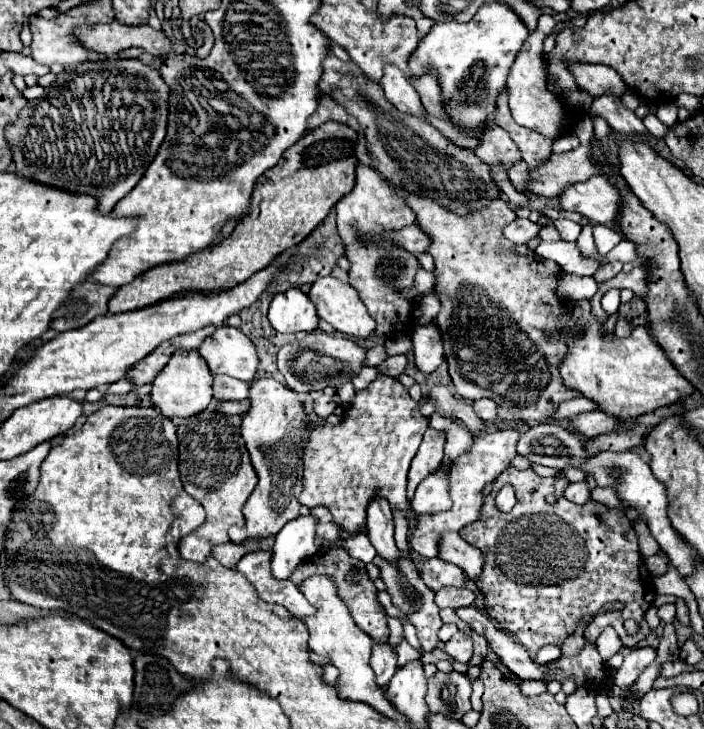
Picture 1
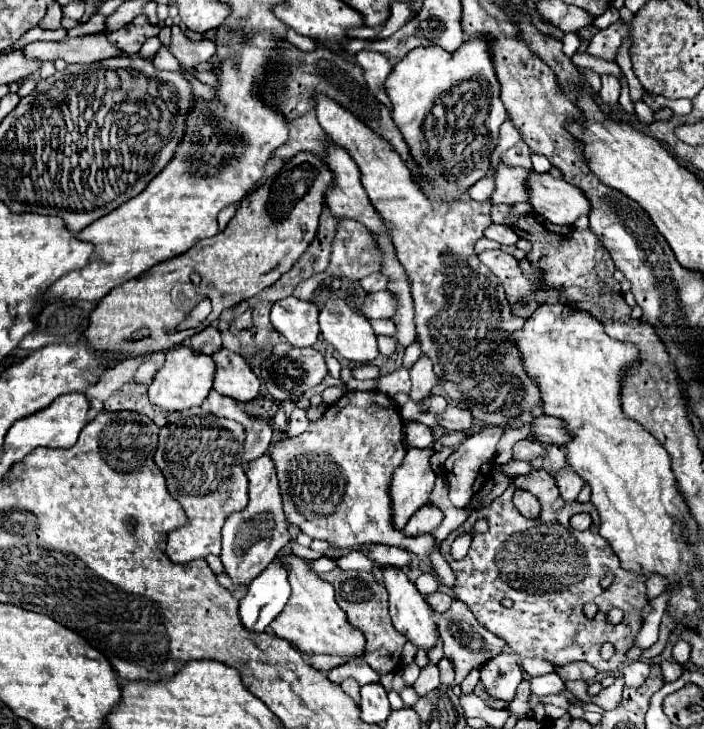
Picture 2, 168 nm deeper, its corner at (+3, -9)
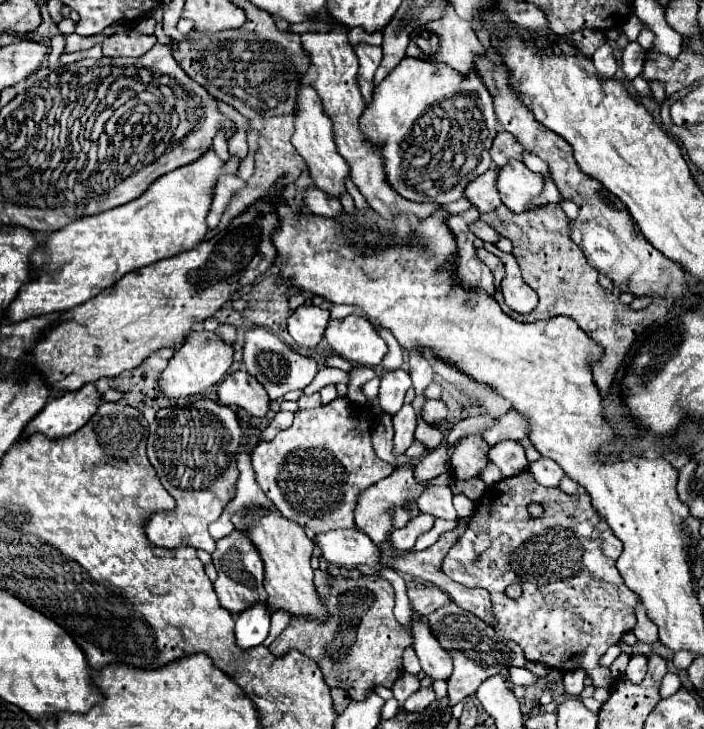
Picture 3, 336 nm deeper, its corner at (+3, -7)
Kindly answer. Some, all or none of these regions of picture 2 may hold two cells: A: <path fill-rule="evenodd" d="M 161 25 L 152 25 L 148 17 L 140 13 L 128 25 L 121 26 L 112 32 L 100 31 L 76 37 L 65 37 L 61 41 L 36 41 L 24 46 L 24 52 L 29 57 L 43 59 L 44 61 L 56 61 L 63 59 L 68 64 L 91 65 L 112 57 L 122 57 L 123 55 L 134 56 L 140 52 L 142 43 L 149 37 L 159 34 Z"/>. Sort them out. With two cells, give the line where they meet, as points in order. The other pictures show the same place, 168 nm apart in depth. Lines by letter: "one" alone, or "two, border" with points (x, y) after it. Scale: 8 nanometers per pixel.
A: two, border (107, 32), (107, 38), (125, 54)

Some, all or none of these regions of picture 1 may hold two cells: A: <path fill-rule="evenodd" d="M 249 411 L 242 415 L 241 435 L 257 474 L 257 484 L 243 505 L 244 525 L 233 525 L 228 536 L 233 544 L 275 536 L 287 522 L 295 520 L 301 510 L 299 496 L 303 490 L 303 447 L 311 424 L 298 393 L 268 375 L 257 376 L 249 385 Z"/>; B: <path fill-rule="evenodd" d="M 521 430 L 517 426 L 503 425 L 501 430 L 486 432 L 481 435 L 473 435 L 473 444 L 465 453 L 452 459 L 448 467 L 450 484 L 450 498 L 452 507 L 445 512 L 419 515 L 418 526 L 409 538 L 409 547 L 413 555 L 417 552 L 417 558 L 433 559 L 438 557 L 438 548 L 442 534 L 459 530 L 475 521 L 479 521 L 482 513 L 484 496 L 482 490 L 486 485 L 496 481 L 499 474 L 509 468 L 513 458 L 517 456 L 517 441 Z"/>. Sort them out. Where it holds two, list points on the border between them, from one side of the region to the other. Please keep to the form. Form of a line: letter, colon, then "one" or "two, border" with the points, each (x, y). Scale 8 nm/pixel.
A: one
B: one

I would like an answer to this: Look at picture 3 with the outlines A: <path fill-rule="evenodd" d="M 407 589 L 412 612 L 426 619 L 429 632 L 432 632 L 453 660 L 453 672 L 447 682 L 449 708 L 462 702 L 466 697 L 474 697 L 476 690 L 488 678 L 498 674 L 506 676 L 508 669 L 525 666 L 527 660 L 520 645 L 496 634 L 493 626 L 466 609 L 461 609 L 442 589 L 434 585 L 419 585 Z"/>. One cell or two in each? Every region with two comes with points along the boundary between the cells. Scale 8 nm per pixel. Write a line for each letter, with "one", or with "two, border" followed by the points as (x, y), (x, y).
A: two, border (450, 599), (438, 608), (425, 618)

